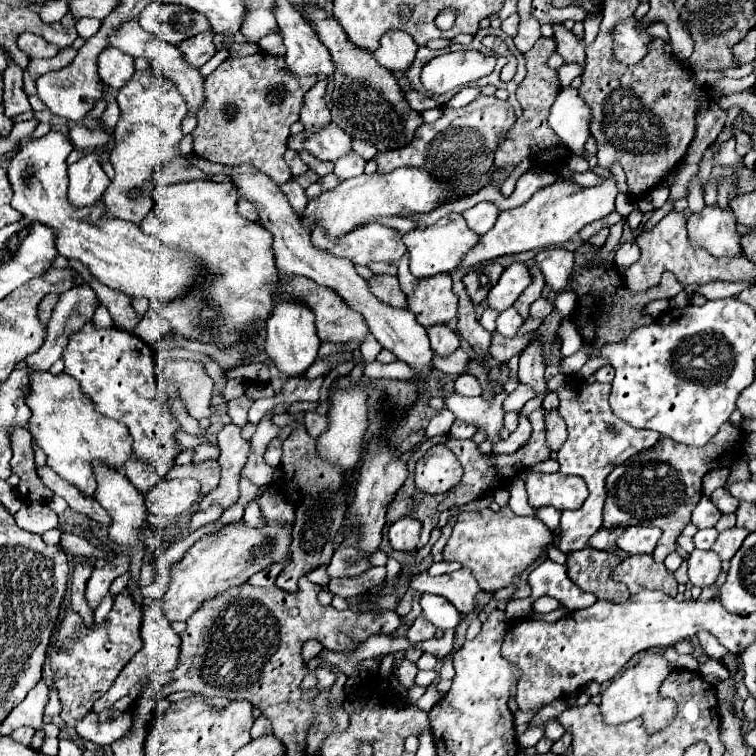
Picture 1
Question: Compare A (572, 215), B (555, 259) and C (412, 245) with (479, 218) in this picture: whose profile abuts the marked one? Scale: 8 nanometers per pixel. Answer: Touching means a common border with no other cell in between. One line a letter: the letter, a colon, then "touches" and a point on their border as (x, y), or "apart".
A: touches (492, 226)
B: apart
C: touches (468, 226)

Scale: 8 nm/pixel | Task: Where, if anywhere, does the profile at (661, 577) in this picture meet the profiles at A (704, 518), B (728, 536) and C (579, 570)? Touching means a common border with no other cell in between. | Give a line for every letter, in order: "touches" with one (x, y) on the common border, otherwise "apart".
A: apart
B: apart
C: touches (620, 581)

